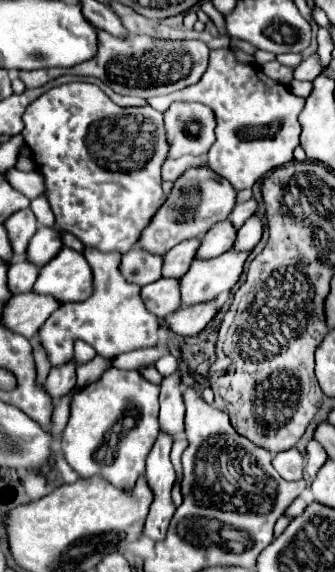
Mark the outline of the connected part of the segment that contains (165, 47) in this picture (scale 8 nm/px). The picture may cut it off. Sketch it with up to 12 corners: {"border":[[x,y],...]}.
{"border":[[114,38],[76,68],[18,72],[26,88],[62,74],[100,78],[118,94],[164,96],[196,84],[202,40]]}

